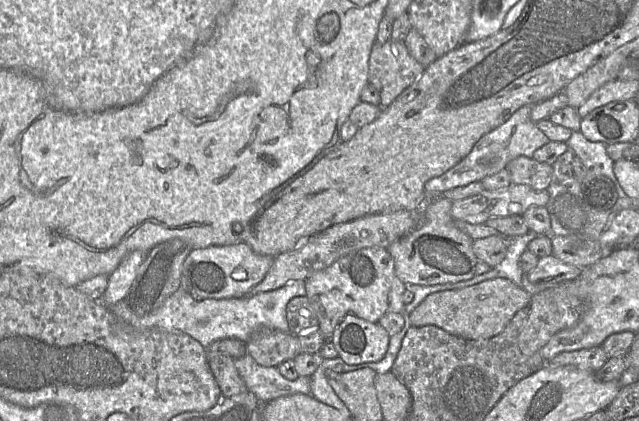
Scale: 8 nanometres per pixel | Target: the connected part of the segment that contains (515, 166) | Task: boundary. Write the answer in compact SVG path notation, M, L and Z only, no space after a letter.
M525 156L513 159L505 169L510 175L512 184L528 185L536 191L548 189L553 175L551 165Z

